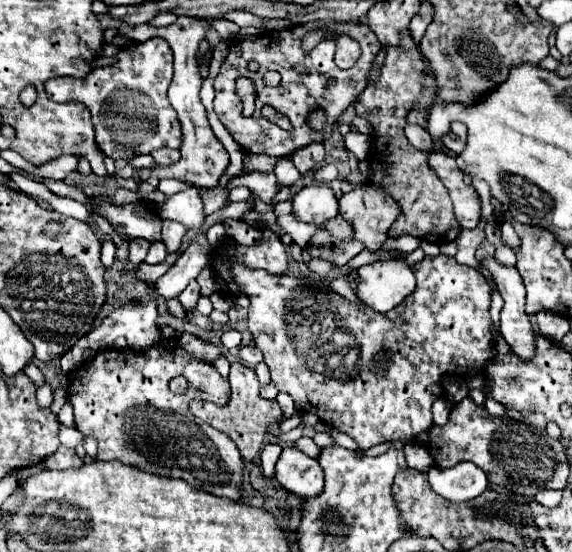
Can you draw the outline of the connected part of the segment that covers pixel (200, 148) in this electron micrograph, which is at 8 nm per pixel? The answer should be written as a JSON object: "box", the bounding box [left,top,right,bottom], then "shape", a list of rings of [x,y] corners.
{"box":[120,17,228,189],"shape":[[[178,17],[172,25],[160,27],[160,29],[146,25],[146,23],[134,25],[134,27],[128,23],[120,23],[120,35],[126,35],[134,41],[148,41],[154,37],[162,37],[170,43],[170,47],[174,51],[174,79],[168,89],[168,99],[170,99],[172,107],[176,109],[178,119],[182,123],[182,147],[180,147],[182,157],[178,163],[174,163],[170,167],[156,167],[154,175],[158,179],[170,177],[170,179],[178,179],[182,183],[203,184],[203,187],[207,189],[215,187],[228,165],[228,153],[222,147],[222,143],[216,139],[216,135],[212,133],[206,109],[198,97],[200,87],[202,87],[202,77],[200,77],[200,69],[196,63],[196,51],[198,51],[198,43],[206,35],[206,23],[196,17]]]}

